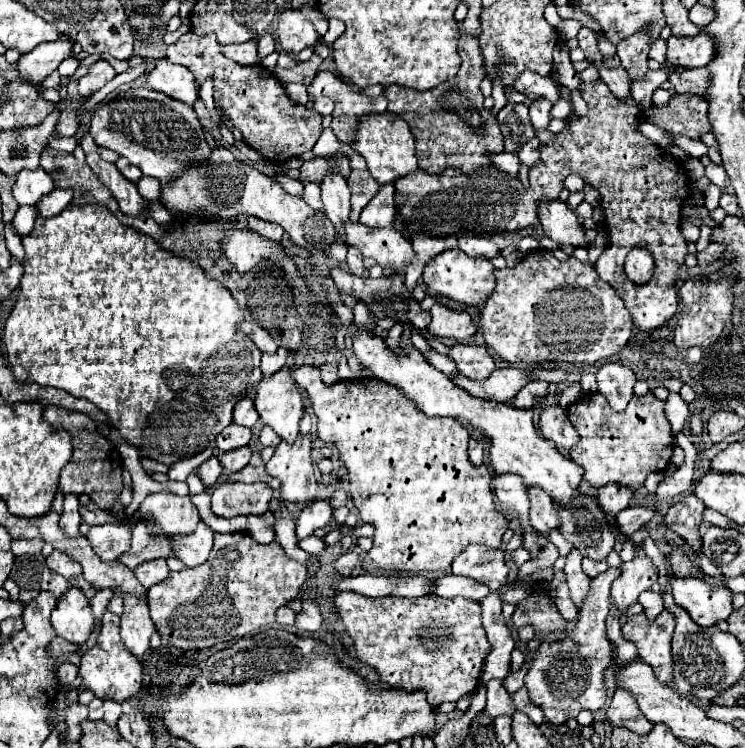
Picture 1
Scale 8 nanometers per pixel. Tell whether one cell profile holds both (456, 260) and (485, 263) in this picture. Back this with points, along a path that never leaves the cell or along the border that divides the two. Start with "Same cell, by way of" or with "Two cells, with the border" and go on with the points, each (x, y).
Same cell, by way of (484, 266)

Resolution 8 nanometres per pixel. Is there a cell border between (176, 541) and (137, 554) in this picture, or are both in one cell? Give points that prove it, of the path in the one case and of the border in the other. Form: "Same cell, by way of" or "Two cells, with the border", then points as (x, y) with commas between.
Two cells, with the border (143, 521), (146, 524), (148, 533), (151, 536), (164, 537), (164, 539), (167, 539), (170, 542), (172, 557)

